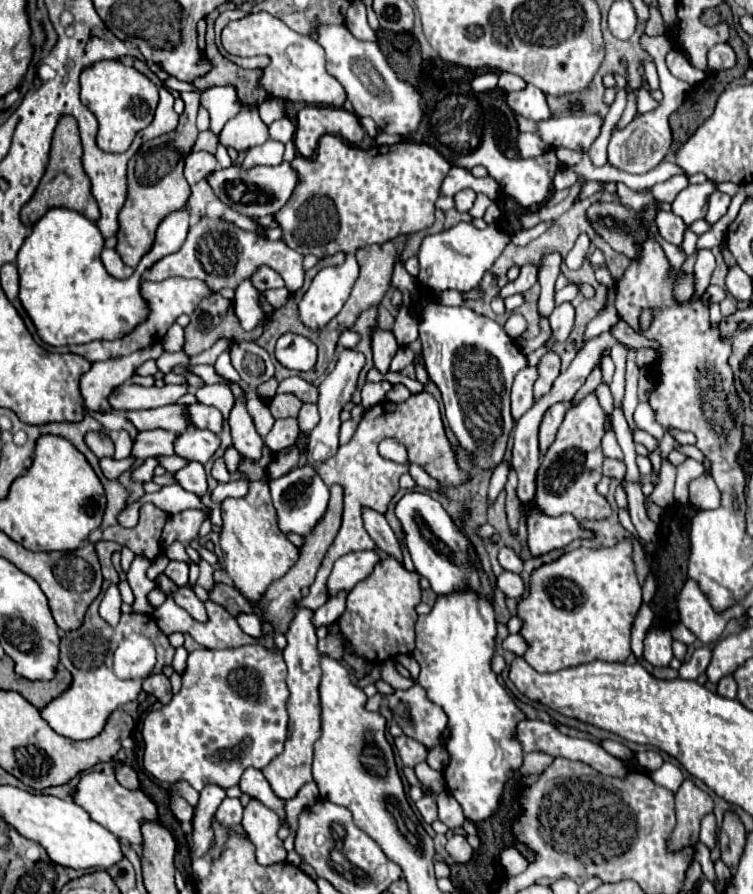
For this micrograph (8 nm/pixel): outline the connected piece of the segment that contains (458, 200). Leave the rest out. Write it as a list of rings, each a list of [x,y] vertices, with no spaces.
[[[471,189],[459,191],[455,195],[455,209],[457,211],[469,211],[473,207],[473,203],[475,203],[475,197],[477,197],[477,193],[473,193]]]

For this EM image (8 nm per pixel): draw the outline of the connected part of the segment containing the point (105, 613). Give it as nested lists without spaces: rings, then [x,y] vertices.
[[[111,585],[107,591],[105,591],[105,597],[101,601],[101,607],[99,607],[99,615],[109,623],[109,625],[117,625],[119,623],[119,615],[121,615],[121,593],[119,593],[119,587],[117,585]]]

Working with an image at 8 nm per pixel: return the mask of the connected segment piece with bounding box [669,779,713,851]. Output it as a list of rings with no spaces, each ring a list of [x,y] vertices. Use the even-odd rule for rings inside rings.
[[[685,779],[681,789],[675,793],[675,807],[677,825],[669,845],[673,851],[679,851],[685,845],[695,845],[699,841],[699,823],[707,813],[713,811],[713,799],[691,779]]]

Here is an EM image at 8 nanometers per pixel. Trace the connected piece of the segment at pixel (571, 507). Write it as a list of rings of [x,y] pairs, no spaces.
[[[589,393],[579,405],[567,409],[567,415],[557,431],[553,445],[541,459],[541,467],[537,471],[537,493],[535,493],[535,507],[549,515],[559,517],[563,513],[573,515],[577,521],[593,521],[593,519],[607,519],[611,515],[611,505],[603,495],[597,493],[597,483],[601,479],[601,465],[603,465],[603,451],[601,451],[601,437],[605,433],[605,413],[595,397]]]

